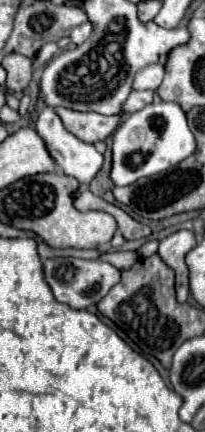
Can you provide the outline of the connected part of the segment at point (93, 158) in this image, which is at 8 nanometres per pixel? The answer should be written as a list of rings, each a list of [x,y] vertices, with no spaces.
[[[43,107],[35,129],[41,139],[45,139],[49,153],[65,175],[75,177],[79,183],[91,183],[101,171],[103,155],[93,145],[81,143],[73,133],[69,133],[55,113],[55,107]]]

